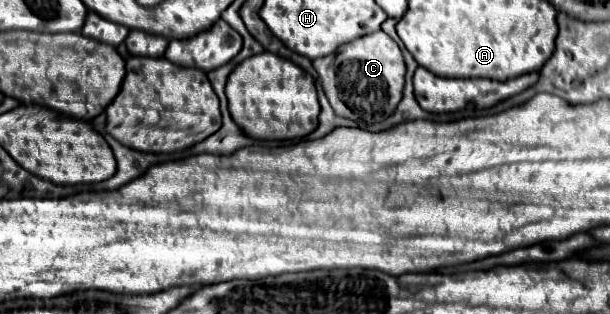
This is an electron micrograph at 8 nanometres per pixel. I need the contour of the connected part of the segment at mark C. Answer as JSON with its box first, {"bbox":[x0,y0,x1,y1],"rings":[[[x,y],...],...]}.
{"bbox":[315,31,405,125],"rings":[[[383,31],[345,43],[335,53],[315,59],[315,71],[321,77],[323,91],[337,115],[353,119],[359,125],[381,123],[395,111],[405,85],[405,61],[397,43]]]}

